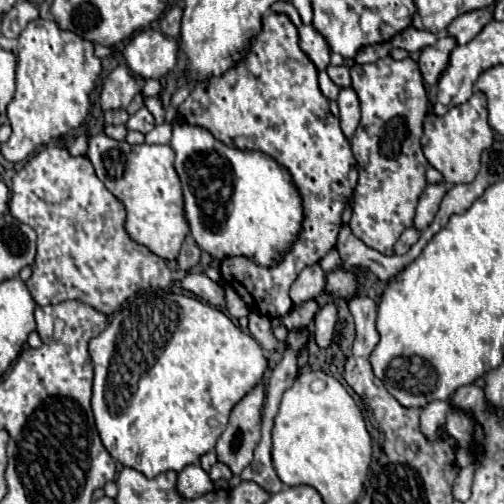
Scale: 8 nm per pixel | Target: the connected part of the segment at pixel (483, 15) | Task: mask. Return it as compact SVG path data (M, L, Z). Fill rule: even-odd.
M480 9L480 11L470 11L470 13L462 13L458 15L450 25L448 25L448 35L456 39L458 45L468 43L474 35L480 33L480 29L490 23L490 11L488 9Z

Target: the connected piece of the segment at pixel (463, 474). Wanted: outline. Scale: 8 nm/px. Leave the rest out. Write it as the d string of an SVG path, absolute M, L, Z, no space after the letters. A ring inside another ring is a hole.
M474 465L472 467L464 467L460 469L456 481L454 481L454 489L452 489L452 495L454 499L458 501L466 501L470 497L470 485L472 485L472 477L474 477Z

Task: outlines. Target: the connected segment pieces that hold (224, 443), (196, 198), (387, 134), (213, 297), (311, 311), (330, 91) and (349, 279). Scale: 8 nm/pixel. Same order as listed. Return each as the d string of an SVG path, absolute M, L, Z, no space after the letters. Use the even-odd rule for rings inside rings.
M256 385L230 413L230 421L216 443L216 457L240 475L250 465L252 453L260 441L260 417L264 405L264 385Z
M178 123L172 127L176 173L182 181L184 211L192 237L210 257L222 261L230 253L254 253L254 261L270 265L278 253L286 253L290 237L302 223L302 201L290 185L290 175L272 157L258 151L242 151L214 139L210 131Z
M384 57L378 59L376 63L354 65L350 69L350 75L352 75L352 89L356 91L362 107L360 125L352 137L352 153L358 163L358 185L354 191L350 229L366 247L376 249L384 255L394 255L392 247L400 237L400 233L410 227L410 217L414 217L414 205L418 203L418 193L422 193L422 189L426 187L424 173L428 161L422 153L420 137L422 137L424 117L430 109L430 99L420 69L410 57L402 61Z
M186 273L180 281L178 281L180 287L184 287L186 291L192 291L194 295L198 295L200 299L208 301L210 305L214 307L224 307L224 295L222 295L222 289L218 283L210 281L206 275L202 273Z
M310 299L310 301L302 303L300 307L294 307L284 317L271 319L271 327L274 329L274 325L276 325L276 327L283 326L286 329L304 329L312 323L316 311L318 311L318 303L316 303L316 299Z
M320 71L320 75L318 75L318 79L320 79L320 89L322 89L322 93L328 97L328 99L336 99L338 97L338 87L330 81L330 77L328 77L328 73L326 71Z
M340 267L338 271L328 273L326 277L326 291L338 297L350 297L356 291L356 277L352 271Z

